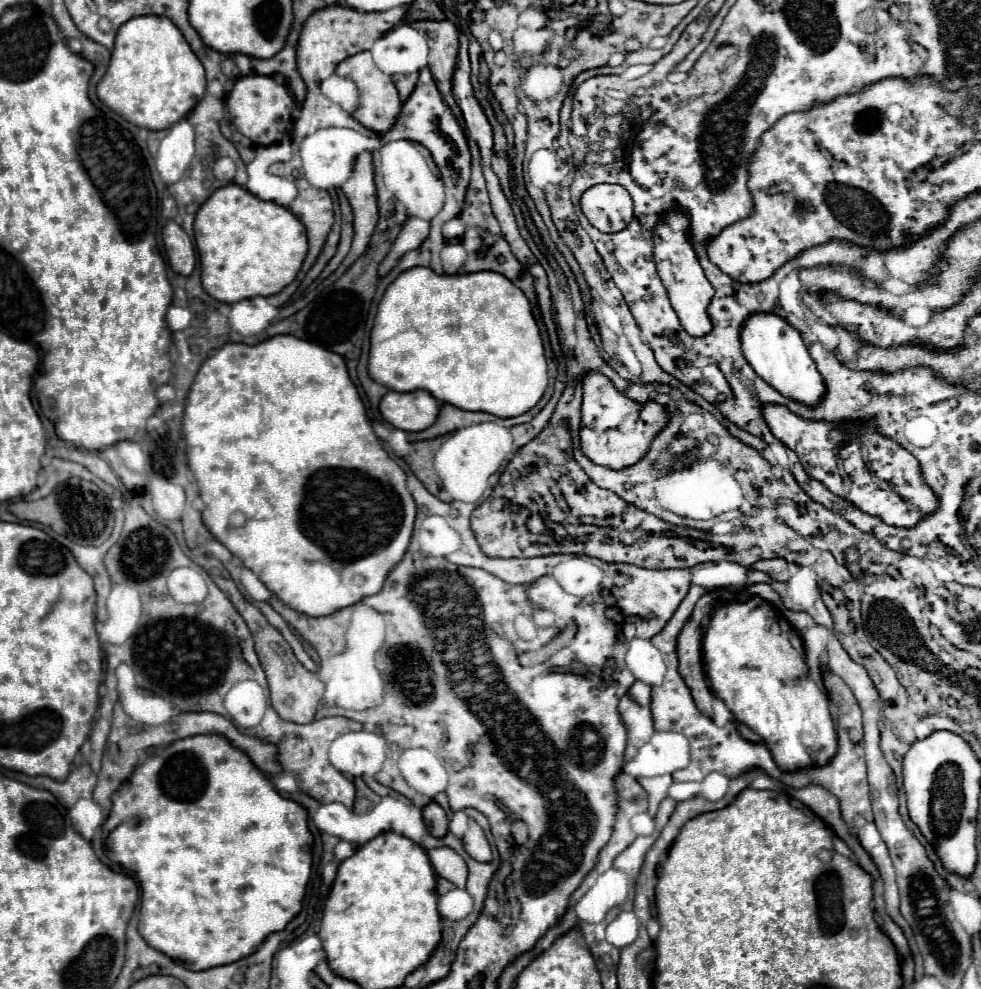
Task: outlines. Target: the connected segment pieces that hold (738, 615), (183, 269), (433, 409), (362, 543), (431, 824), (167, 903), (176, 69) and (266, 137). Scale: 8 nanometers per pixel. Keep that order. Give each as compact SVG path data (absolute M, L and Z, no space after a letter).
M761 597L747 601L729 601L715 609L703 637L703 661L707 679L715 695L729 707L729 711L763 737L773 753L773 759L783 771L795 771L807 765L827 765L837 751L837 731L829 711L827 693L815 685L807 675L807 665L801 653L791 645L789 637L779 629L775 609Z
M173 219L163 227L163 245L171 269L179 275L191 275L195 267L195 249L187 233Z
M389 391L379 403L379 411L385 421L401 431L421 431L433 425L439 405L427 391Z
M277 335L253 347L247 347L243 343L225 343L199 367L195 375L185 405L183 437L187 443L189 467L197 479L199 495L205 503L203 525L219 543L223 543L233 555L237 555L243 565L249 567L287 607L309 617L323 617L381 591L385 577L401 561L409 545L415 521L415 501L405 487L405 471L387 455L377 435L373 433L365 415L365 407L355 385L349 379L341 355L293 335Z
M435 801L427 803L421 813L423 813L423 821L425 821L425 825L427 825L427 831L429 831L433 837L443 837L443 835L447 833L447 829L449 829L447 823L449 823L449 819L447 819L447 815L445 815L445 811L441 809L439 803L435 803Z
M217 735L187 737L169 745L163 755L157 753L149 757L141 767L133 771L127 783L123 783L119 791L113 795L111 815L105 821L105 827L109 827L109 835L105 841L107 857L113 863L121 865L123 869L135 873L141 885L139 933L141 937L145 937L147 945L153 945L153 949L165 953L167 957L173 957L173 961L193 971L239 961L241 957L255 953L267 935L283 931L285 925L301 911L301 901L305 897L305 887L311 875L311 843L313 843L313 837L307 829L307 811L293 799L287 799L281 793L277 793L277 789L273 789L269 779L249 761L249 757L239 749L235 749L225 737Z
M133 17L119 27L107 73L97 85L97 97L103 105L137 127L159 131L187 117L203 93L205 69L167 17Z
M257 73L239 77L227 99L227 111L229 111L231 123L235 123L239 133L243 133L249 141L261 147L275 145L285 137L285 133L291 127L293 107L295 107L295 101L285 85L279 85L271 77L257 75Z

